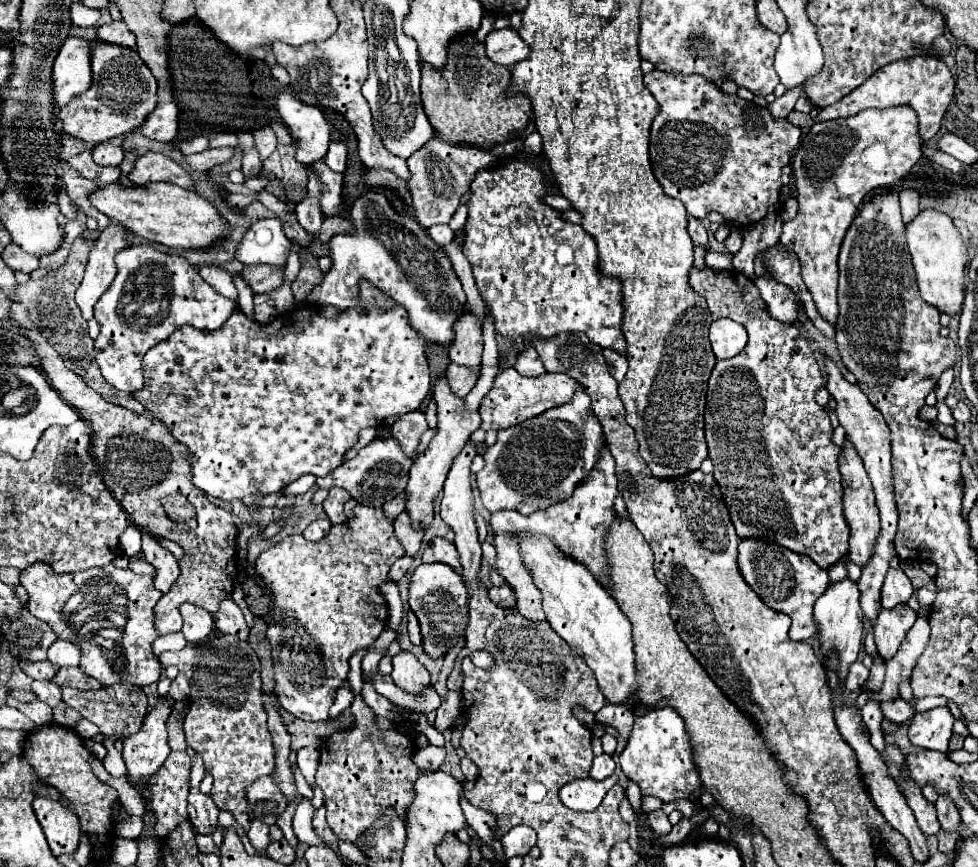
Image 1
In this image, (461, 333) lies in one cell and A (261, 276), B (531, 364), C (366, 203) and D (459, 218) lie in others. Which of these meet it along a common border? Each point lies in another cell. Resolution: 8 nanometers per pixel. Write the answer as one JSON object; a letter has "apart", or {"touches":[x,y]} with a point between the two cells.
{"A":"apart","B":"apart","C":{"touches":[454,324]},"D":"apart"}

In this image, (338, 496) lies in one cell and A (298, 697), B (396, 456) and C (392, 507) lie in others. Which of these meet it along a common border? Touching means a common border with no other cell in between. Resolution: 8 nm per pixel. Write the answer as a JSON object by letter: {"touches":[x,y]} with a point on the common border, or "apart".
{"A":{"touches":[340,522]},"B":{"touches":[342,488]},"C":"apart"}

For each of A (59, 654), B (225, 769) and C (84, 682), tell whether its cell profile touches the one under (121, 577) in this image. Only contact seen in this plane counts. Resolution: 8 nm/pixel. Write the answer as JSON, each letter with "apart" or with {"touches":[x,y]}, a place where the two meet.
{"A":{"touches":[76,647]},"B":{"touches":[161,663]},"C":{"touches":[90,676]}}

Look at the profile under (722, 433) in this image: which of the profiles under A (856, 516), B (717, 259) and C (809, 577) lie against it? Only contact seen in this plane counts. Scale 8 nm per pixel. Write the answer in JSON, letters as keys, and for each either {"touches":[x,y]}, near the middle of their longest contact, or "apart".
{"A":{"touches":[842,500]},"B":{"touches":[718,270]},"C":{"touches":[786,548]}}

